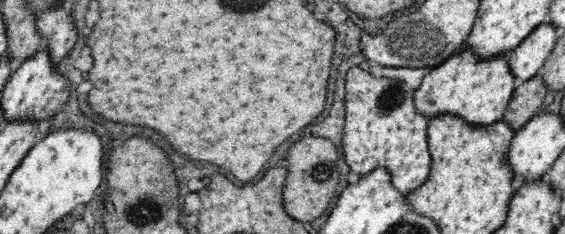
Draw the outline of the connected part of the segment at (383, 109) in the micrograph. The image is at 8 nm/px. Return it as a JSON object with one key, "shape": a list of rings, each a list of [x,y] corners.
{"shape":[[[362,65],[351,68],[345,84],[343,161],[357,178],[378,168],[387,169],[393,187],[406,198],[430,173],[431,153],[427,140],[430,120],[415,111],[411,87],[401,81],[377,78],[361,68]]]}

